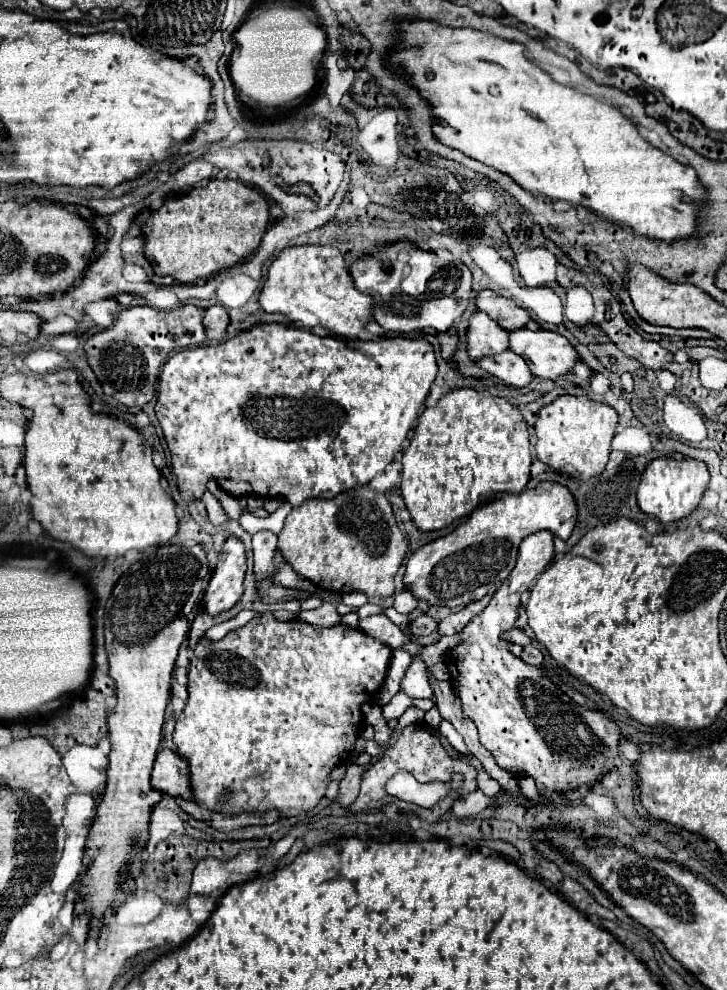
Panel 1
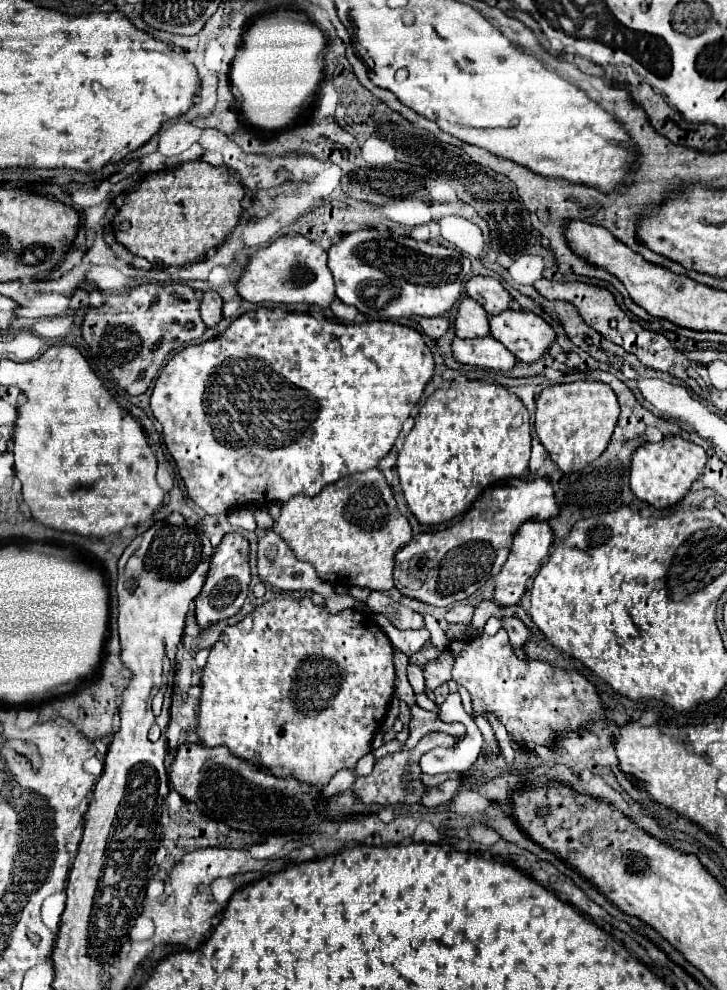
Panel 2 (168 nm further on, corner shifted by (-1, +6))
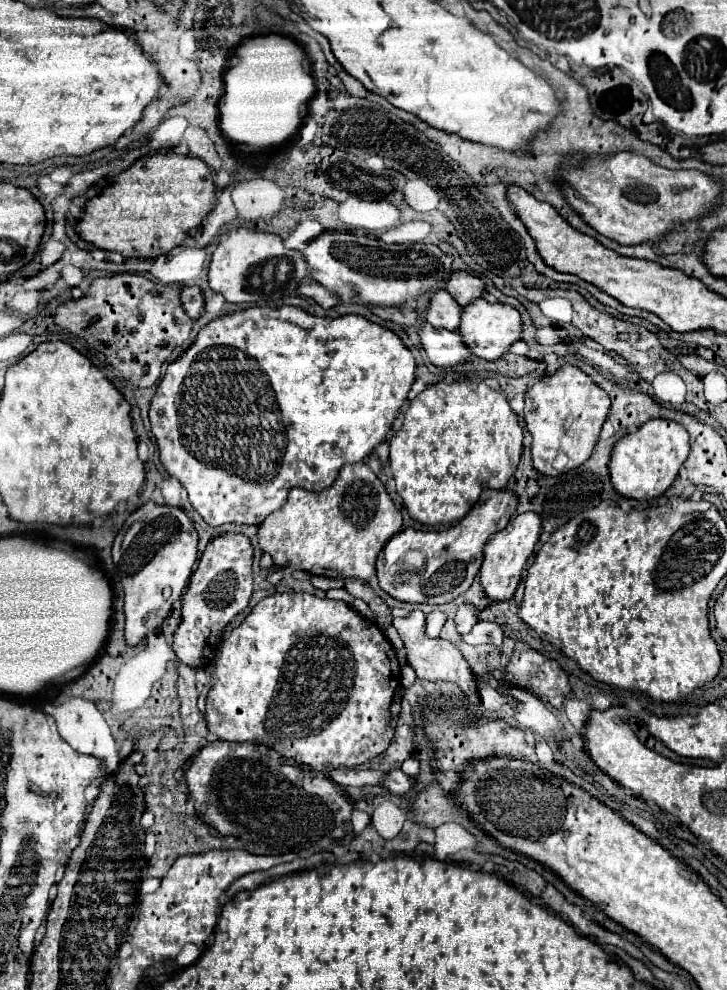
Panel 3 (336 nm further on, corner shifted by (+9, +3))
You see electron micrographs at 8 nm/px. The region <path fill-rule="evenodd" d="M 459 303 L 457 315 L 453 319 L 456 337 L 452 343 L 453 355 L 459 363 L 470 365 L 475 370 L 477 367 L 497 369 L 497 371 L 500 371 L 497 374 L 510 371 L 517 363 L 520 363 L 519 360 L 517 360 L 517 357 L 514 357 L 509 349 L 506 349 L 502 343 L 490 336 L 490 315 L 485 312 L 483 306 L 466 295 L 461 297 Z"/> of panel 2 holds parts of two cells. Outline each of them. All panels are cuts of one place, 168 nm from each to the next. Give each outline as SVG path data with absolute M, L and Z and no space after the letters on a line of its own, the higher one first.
M463 295L454 317L454 331L460 339L490 336L490 315L471 297Z
M456 336L452 350L459 363L470 365L475 370L477 367L487 367L487 369L497 369L500 371L497 374L502 374L520 363L509 349L491 336L474 339L460 339Z

